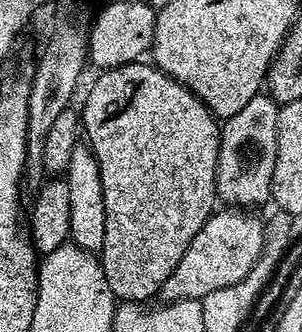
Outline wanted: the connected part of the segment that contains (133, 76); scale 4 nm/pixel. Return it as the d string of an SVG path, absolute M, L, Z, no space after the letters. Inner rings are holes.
M147 60L104 69L96 76L95 83L88 88L87 99L84 100L83 106L81 105L81 130L85 135L86 145L90 146L97 160L97 166L101 168L101 192L105 192L105 244L101 251L101 261L105 280L109 280L109 288L120 303L143 304L148 301L146 298L154 299L159 293L161 284L165 284L165 279L173 272L173 268L177 268L177 264L181 264L181 256L185 256L185 248L189 248L193 236L197 236L197 232L203 227L205 220L209 220L215 213L220 129L220 119L211 113L211 109L192 90L185 84L173 80L173 76L161 72L158 66Z

